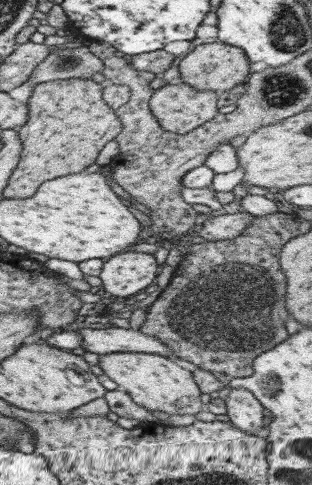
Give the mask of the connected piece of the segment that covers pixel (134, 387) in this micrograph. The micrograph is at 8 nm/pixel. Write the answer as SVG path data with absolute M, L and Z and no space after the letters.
M109 353L99 356L97 365L103 371L105 376L118 385L118 389L122 389L129 394L133 403L149 410L149 411L163 411L169 416L171 415L195 415L203 410L199 395L201 390L193 381L192 372L183 368L174 360L160 357L159 355L147 353Z

